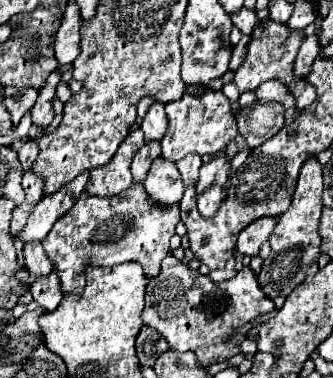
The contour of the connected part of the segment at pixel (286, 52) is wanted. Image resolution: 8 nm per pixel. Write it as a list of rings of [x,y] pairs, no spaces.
[[[272,20],[260,22],[258,28],[252,32],[246,62],[234,74],[234,84],[238,86],[238,90],[246,90],[246,88],[256,90],[262,82],[276,78],[292,90],[298,108],[310,106],[316,100],[316,90],[304,78],[298,78],[292,72],[300,44],[302,44],[302,30],[290,30],[286,24],[278,24],[278,22],[272,22]]]

